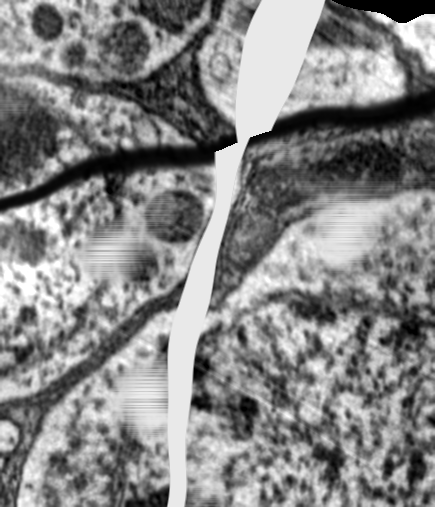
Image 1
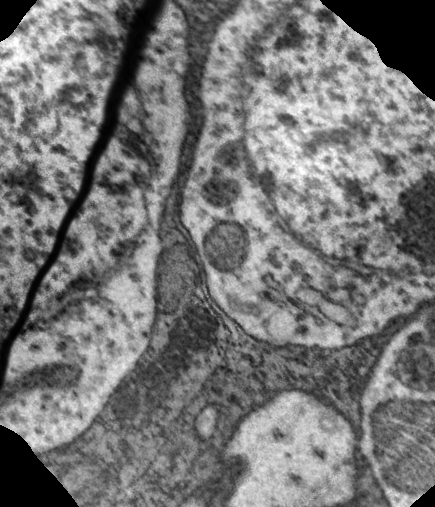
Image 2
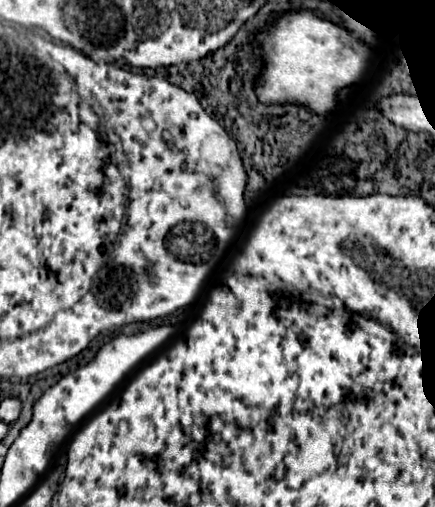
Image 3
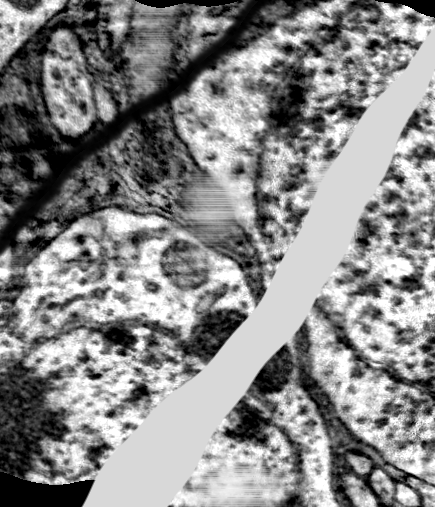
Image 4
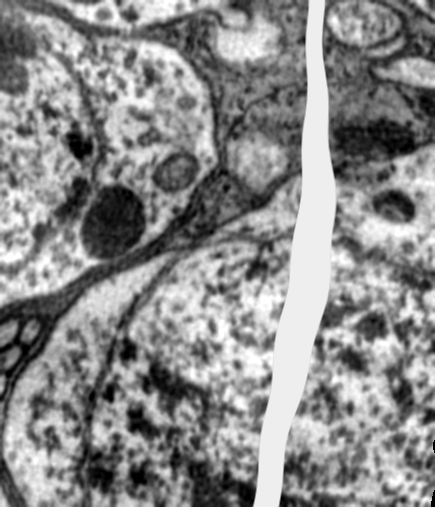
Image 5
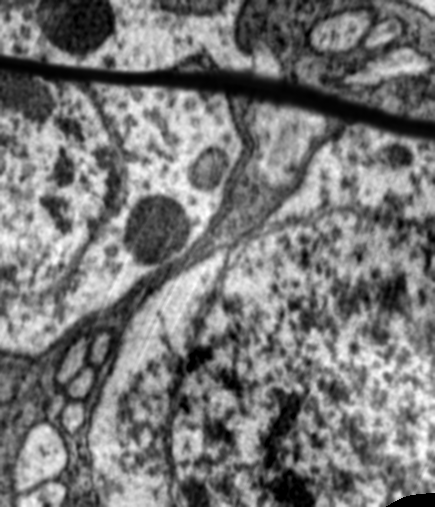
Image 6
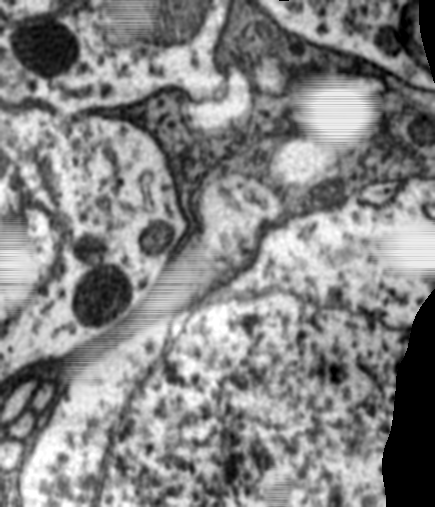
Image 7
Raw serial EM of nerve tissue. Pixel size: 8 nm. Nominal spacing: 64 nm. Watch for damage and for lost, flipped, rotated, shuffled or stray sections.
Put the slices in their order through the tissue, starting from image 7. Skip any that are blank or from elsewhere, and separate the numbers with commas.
7, 6, 5, 4, 3, 2, 1

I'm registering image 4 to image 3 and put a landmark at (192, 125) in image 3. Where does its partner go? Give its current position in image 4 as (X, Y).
(68, 247)

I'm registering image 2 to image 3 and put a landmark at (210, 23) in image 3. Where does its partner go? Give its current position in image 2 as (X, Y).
(378, 408)

